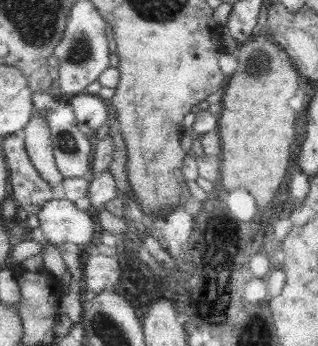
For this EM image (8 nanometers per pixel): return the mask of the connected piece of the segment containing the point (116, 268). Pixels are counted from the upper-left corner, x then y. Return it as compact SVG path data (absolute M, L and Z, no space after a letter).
M93 253L84 263L82 274L85 275L87 290L98 293L113 288L119 282L123 266L121 260Z

